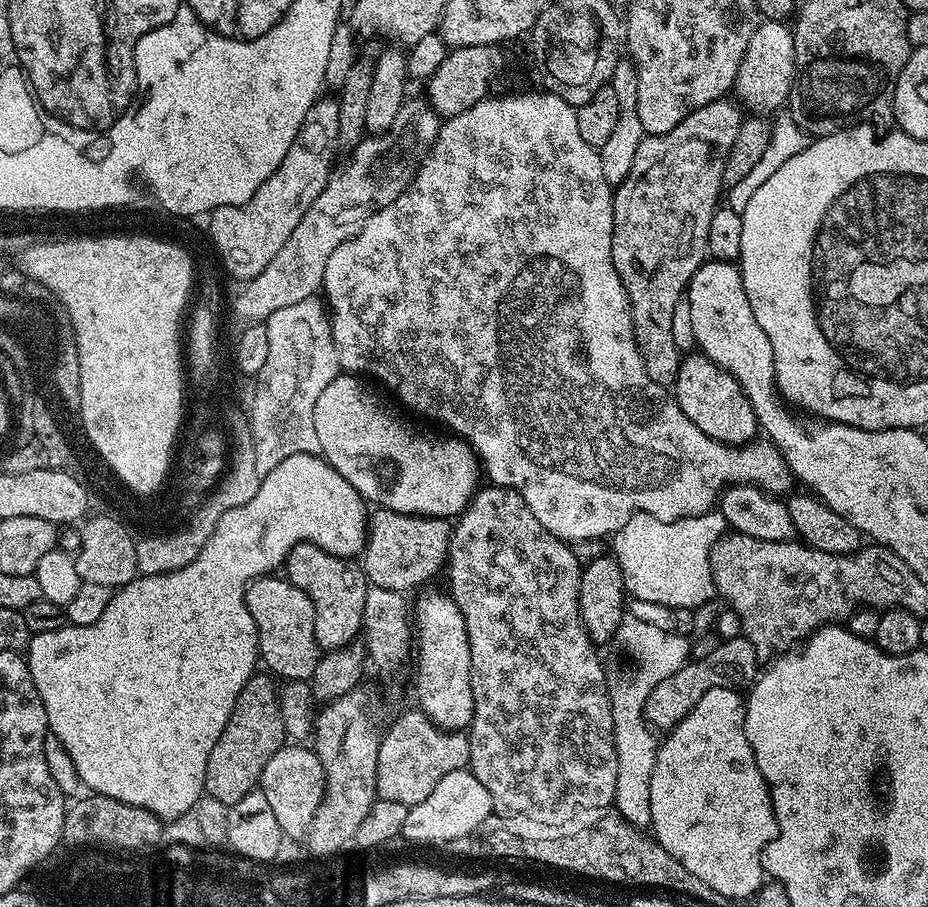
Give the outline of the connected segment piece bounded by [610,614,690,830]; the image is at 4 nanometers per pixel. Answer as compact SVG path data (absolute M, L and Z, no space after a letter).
M632 614L625 615L615 639L632 655L636 669L632 676L611 685L612 722L614 728L614 746L618 758L618 776L616 778L615 811L626 822L635 828L647 829L651 825L650 818L650 774L654 774L654 762L658 740L655 740L653 729L644 720L644 703L647 695L654 690L658 682L669 678L680 667L690 660L689 637L659 628L648 620L639 620Z

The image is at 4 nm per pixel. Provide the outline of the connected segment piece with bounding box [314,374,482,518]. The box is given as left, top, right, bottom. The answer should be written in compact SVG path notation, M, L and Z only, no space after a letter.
M356 374L336 376L334 382L330 382L330 386L326 386L326 390L322 390L322 395L318 397L318 402L314 404L314 430L318 430L319 455L323 456L330 466L334 466L334 470L338 470L338 474L342 474L342 478L346 478L346 482L350 482L350 486L354 486L354 490L358 490L358 494L364 497L365 501L371 502L373 505L389 508L402 514L410 514L411 516L459 517L460 513L472 503L472 497L476 495L478 485L481 483L479 480L482 480L480 458L476 455L475 450L472 449L471 444L452 434L445 435L445 440L427 440L426 437L419 436L414 429L407 428L404 424L396 424L395 410L374 389L367 388L360 380L363 379Z

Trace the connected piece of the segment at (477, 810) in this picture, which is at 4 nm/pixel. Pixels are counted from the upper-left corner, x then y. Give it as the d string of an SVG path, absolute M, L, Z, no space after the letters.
M459 768L446 774L446 778L442 778L442 782L434 786L434 790L424 801L408 809L402 836L403 839L413 840L416 844L445 846L452 839L477 830L490 815L493 815L492 803L490 794L486 794L486 786L482 786L482 782L474 778L471 770Z

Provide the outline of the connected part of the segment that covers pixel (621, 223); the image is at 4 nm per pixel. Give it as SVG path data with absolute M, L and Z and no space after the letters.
M721 98L694 110L666 134L645 135L644 140L638 142L630 174L615 185L612 194L614 270L618 270L622 286L626 286L636 345L646 374L650 374L654 382L665 386L675 385L682 359L680 348L674 346L674 306L678 306L685 295L690 278L709 259L710 218L722 200L724 167L734 146L734 138L738 138L742 123L740 112L741 105L735 99Z

